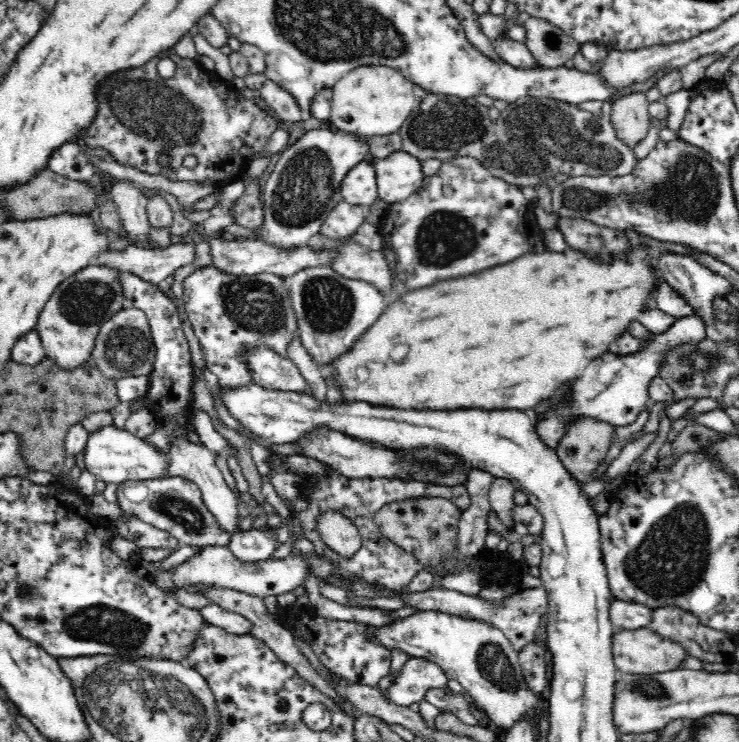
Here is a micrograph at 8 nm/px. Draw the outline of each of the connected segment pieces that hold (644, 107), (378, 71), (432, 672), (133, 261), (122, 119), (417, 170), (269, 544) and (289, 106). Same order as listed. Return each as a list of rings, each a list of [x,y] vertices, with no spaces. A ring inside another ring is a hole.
[[[632,92],[613,102],[611,125],[615,137],[628,148],[636,148],[651,128],[649,102],[643,92]]]
[[[360,66],[350,70],[332,86],[330,122],[339,130],[360,136],[386,136],[398,132],[406,116],[417,105],[412,82],[402,72],[388,66]]]
[[[411,656],[401,668],[396,682],[384,690],[383,694],[390,705],[409,707],[420,703],[429,689],[443,689],[448,693],[448,682],[449,679],[438,665]]]
[[[174,243],[168,248],[147,249],[136,245],[124,250],[104,250],[98,252],[93,264],[115,268],[120,273],[129,272],[156,285],[163,285],[167,276],[184,265],[189,265],[196,257],[194,245]]]
[[[168,48],[143,68],[124,70],[124,74],[118,72],[114,76],[106,80],[100,90],[100,112],[94,124],[82,130],[81,143],[108,150],[116,162],[148,174],[162,174],[170,181],[225,184],[234,178],[242,178],[250,162],[266,156],[262,150],[277,129],[278,119],[270,111],[260,109],[256,103],[246,99],[231,82],[223,81],[216,72],[206,71],[195,59],[182,58],[172,48]],[[164,58],[170,58],[176,65],[172,77],[164,78],[156,69],[156,64]],[[160,150],[172,154],[174,162],[168,170],[157,163],[157,152]],[[188,155],[196,157],[194,168],[184,166],[184,158]]]
[[[396,151],[373,161],[379,198],[388,205],[411,198],[424,183],[422,161],[406,151]]]
[[[267,525],[264,530],[240,531],[232,536],[229,549],[240,561],[268,560],[280,546],[276,529]]]
[[[267,78],[264,81],[264,86],[259,91],[261,97],[270,106],[270,111],[274,112],[279,119],[298,122],[305,117],[305,113],[302,112],[302,107],[298,105],[296,97],[276,84],[274,79]]]

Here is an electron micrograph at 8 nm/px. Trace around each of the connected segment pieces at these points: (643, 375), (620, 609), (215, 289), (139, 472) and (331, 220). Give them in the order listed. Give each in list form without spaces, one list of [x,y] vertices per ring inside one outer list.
[[[702,318],[678,319],[668,330],[656,334],[652,344],[648,344],[644,350],[627,355],[617,355],[606,351],[583,370],[576,378],[572,386],[572,394],[564,406],[558,406],[556,410],[550,410],[542,422],[536,422],[536,429],[540,437],[554,447],[561,437],[565,424],[578,415],[590,415],[590,418],[598,418],[608,421],[616,426],[630,426],[636,422],[636,418],[644,412],[649,404],[649,382],[658,377],[659,362],[664,353],[667,353],[675,344],[693,343],[706,336],[705,323]]]
[[[614,599],[610,606],[610,619],[616,630],[638,630],[647,628],[652,622],[652,612],[648,605]]]
[[[210,267],[189,274],[183,286],[185,312],[200,341],[205,367],[217,376],[218,384],[233,387],[252,382],[239,358],[239,350],[244,347],[264,343],[287,358],[287,344],[298,333],[298,324],[281,277],[268,272],[234,276]]]
[[[114,424],[89,433],[84,460],[86,470],[93,474],[96,480],[103,480],[105,483],[119,484],[126,480],[156,480],[171,477],[168,473],[171,466],[169,453],[132,434],[125,427],[117,427]]]
[[[341,201],[328,214],[319,233],[332,240],[348,238],[365,222],[365,212],[366,208],[364,206],[352,205]]]

